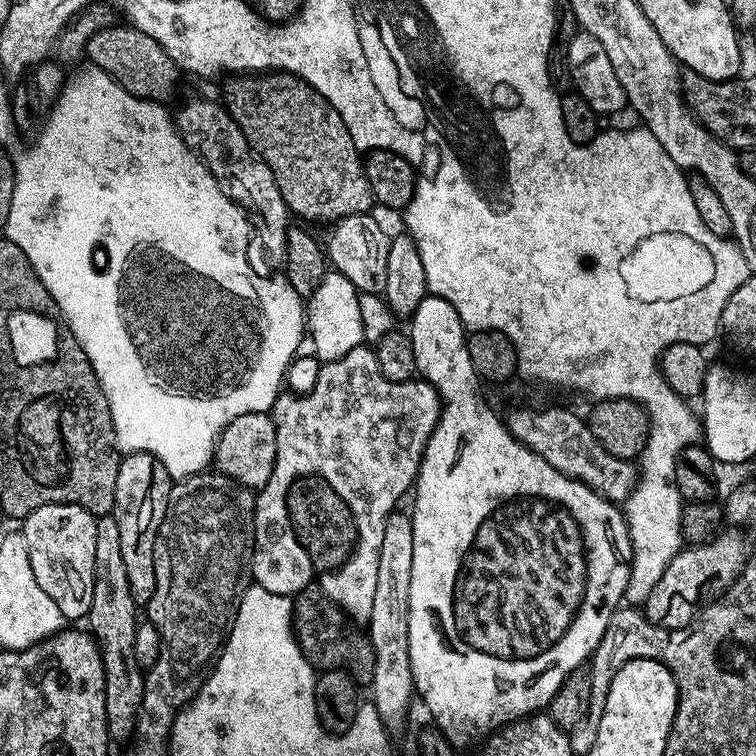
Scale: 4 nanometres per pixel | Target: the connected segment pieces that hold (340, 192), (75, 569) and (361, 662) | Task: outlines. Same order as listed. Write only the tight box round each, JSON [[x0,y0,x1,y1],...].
[[223,70,373,222],[22,504,97,622],[292,592,374,685]]

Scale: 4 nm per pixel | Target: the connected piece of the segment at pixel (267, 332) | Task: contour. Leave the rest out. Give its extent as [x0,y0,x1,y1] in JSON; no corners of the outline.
[2,66,306,481]

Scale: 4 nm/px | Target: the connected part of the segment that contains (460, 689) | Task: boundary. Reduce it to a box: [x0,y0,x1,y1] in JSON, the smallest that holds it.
[410,294,632,750]

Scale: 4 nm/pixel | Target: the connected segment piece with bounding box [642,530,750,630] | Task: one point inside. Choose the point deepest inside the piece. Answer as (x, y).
(698, 573)

